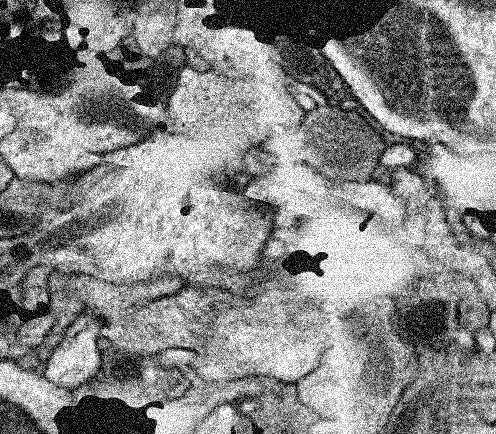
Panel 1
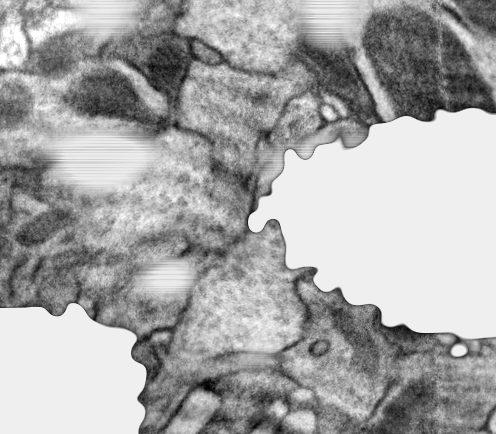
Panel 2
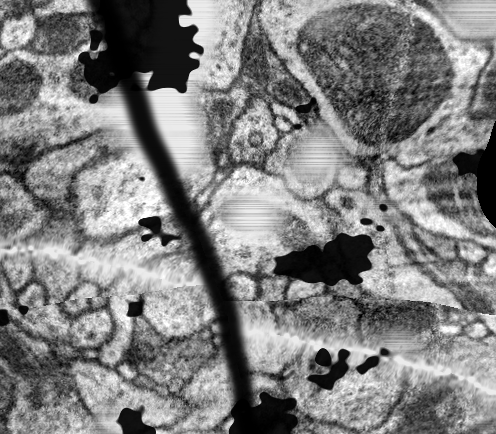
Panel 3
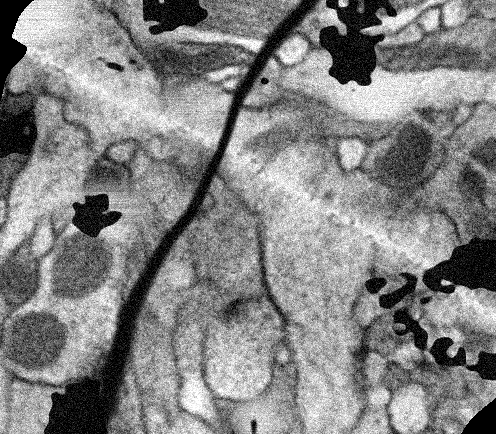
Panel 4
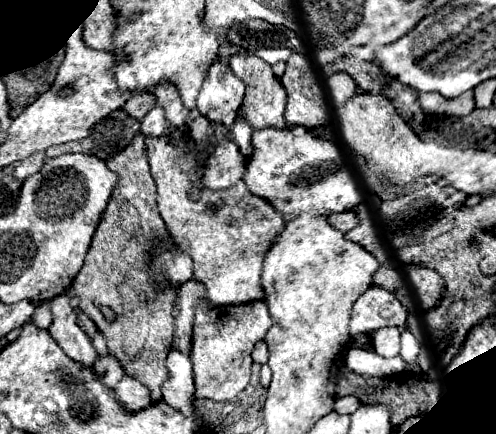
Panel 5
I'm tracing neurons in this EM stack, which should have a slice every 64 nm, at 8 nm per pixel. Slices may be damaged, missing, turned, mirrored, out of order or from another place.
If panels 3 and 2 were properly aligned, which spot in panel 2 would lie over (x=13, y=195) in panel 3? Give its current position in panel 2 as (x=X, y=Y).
(x=31, y=207)

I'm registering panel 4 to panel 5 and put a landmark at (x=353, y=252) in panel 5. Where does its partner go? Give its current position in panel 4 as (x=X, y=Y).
(x=341, y=237)

